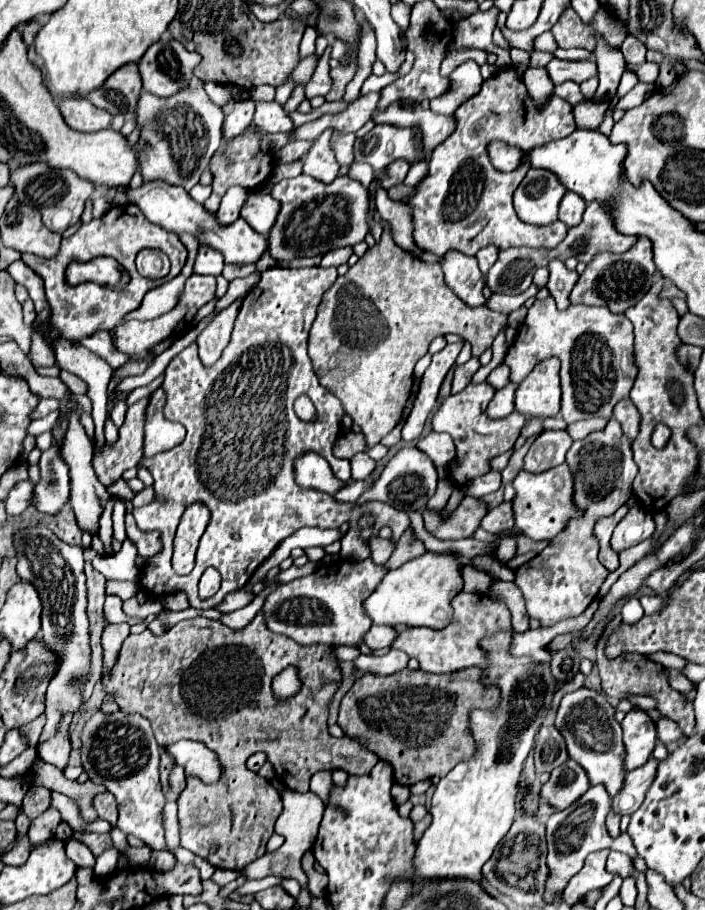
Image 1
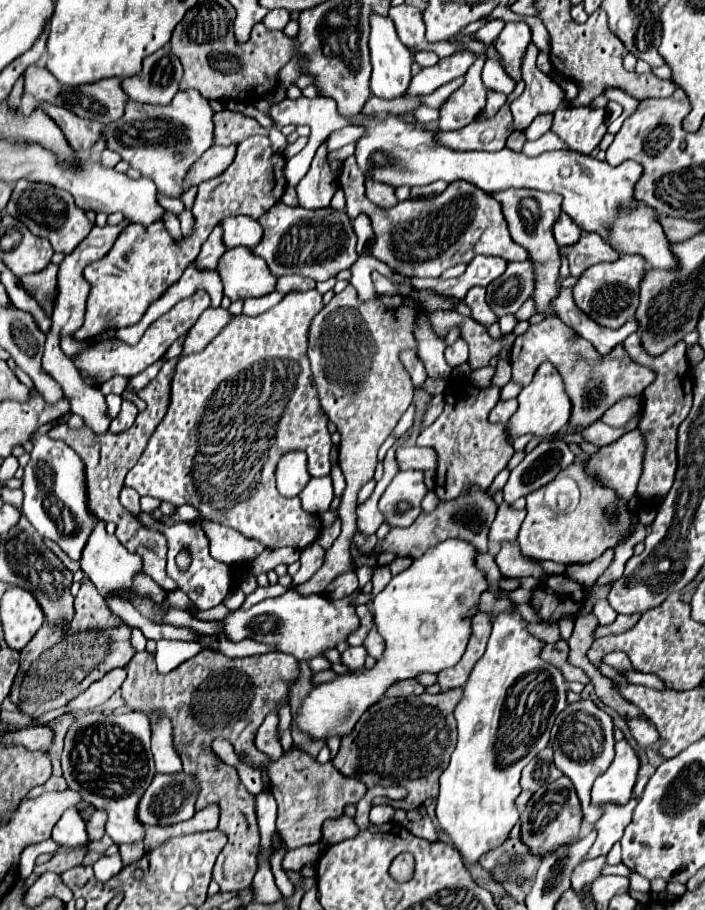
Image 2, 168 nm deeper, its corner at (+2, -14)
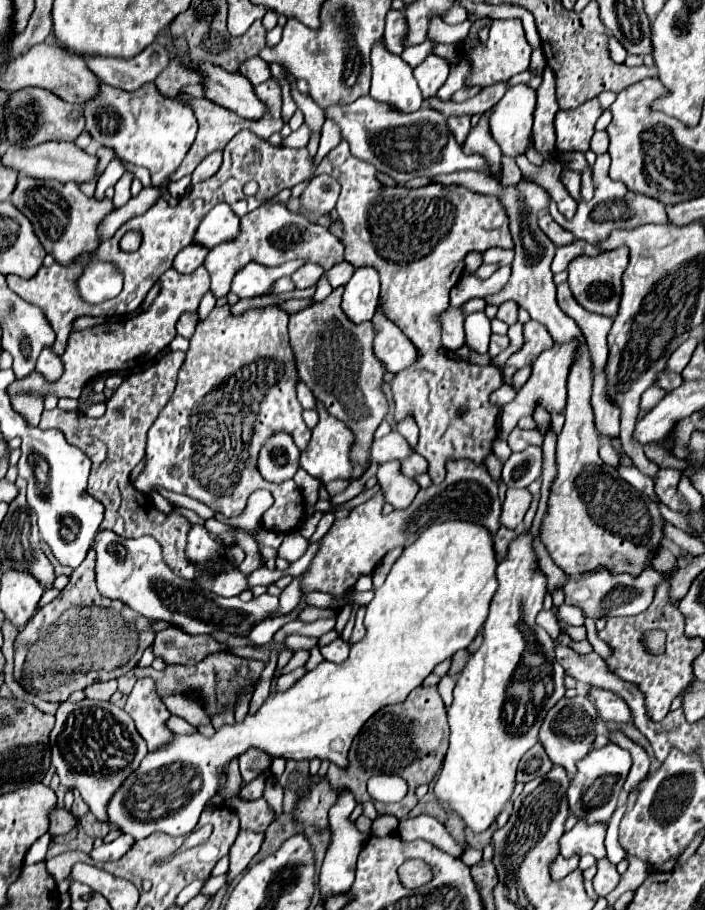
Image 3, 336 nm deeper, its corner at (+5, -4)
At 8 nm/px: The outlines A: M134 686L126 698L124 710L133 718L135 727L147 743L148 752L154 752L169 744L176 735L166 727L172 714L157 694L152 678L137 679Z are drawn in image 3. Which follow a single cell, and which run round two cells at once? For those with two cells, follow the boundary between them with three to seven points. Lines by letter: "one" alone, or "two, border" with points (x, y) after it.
A: one

